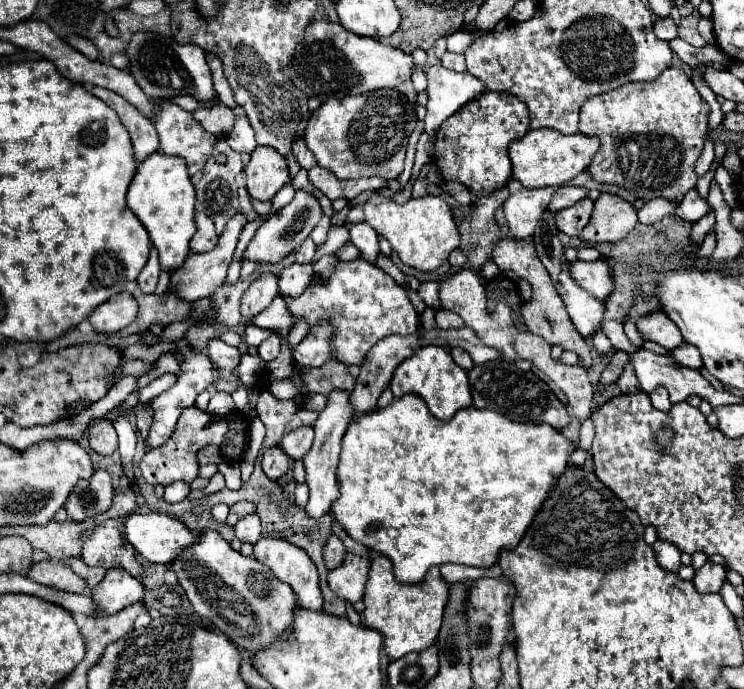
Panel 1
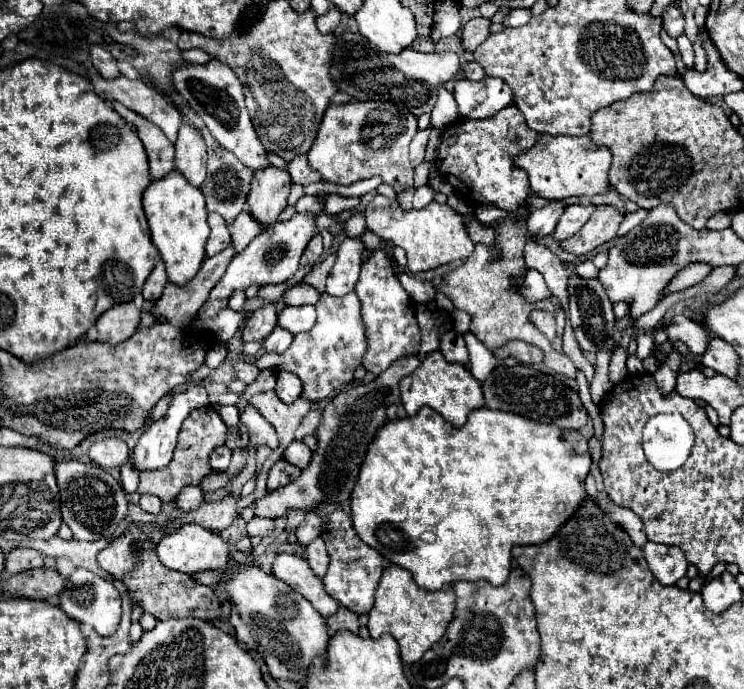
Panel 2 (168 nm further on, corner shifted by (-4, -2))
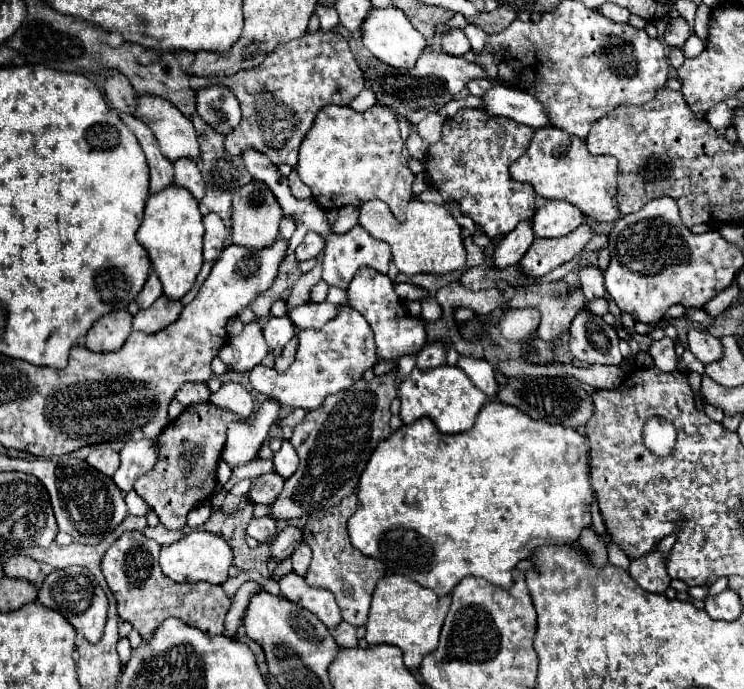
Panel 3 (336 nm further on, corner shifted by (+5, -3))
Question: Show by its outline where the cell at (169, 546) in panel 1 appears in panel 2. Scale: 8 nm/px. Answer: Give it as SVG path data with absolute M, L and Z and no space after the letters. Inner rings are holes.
M184 524L184 526L176 528L174 532L166 534L156 544L156 554L164 566L168 566L170 570L184 572L184 574L194 574L194 572L202 572L202 570L224 570L230 560L226 542L218 534L206 530L198 524Z

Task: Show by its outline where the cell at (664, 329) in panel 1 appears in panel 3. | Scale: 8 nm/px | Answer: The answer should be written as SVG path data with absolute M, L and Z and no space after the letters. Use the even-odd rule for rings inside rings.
M699 327L689 329L689 351L703 363L713 363L723 357L721 341Z

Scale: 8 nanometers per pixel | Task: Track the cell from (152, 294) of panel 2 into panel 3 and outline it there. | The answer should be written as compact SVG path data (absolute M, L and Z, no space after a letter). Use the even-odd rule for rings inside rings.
M151 271L151 275L149 275L149 279L147 279L147 283L145 283L145 287L143 287L143 291L137 295L137 305L139 305L139 309L147 309L147 307L151 307L159 297L163 295L163 289L161 289L161 281L159 281L159 277Z

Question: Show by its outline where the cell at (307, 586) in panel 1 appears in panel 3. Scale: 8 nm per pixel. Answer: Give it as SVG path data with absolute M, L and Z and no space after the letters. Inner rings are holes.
M293 571L283 575L279 585L281 585L281 593L285 599L289 599L289 601L301 605L303 609L311 611L313 615L317 615L317 619L321 619L329 629L335 629L343 621L331 591L309 587L305 583L305 579Z

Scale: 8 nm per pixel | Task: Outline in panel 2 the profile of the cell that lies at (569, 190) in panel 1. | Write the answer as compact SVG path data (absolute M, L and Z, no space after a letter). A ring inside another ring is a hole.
M564 200L558 202L548 202L544 208L534 210L528 216L528 234L530 236L546 236L552 234L556 228L558 218L562 216L562 210L566 208Z

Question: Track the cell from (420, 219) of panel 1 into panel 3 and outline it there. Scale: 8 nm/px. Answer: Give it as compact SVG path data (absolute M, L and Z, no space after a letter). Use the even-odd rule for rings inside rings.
M373 199L361 205L359 225L373 239L385 241L391 247L393 263L405 275L415 275L415 273L443 275L443 273L459 271L465 267L465 247L463 247L461 225L443 205L423 203L421 199L411 199L407 205L407 219L397 221L393 213L389 211L387 203Z

